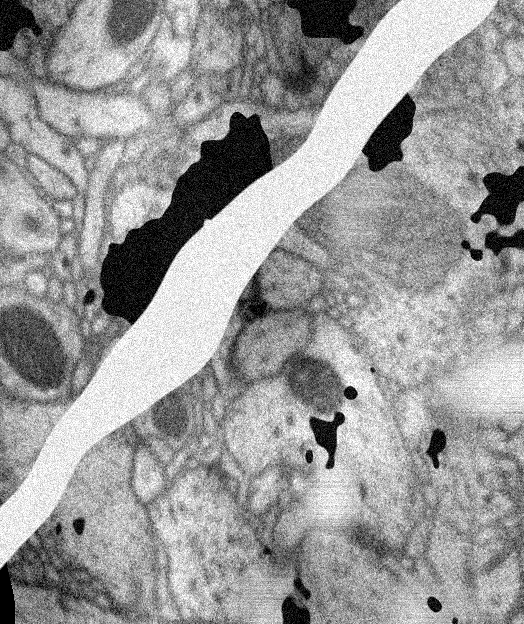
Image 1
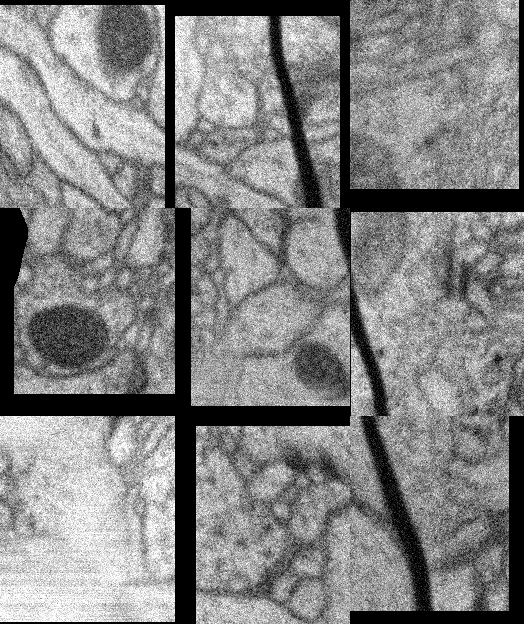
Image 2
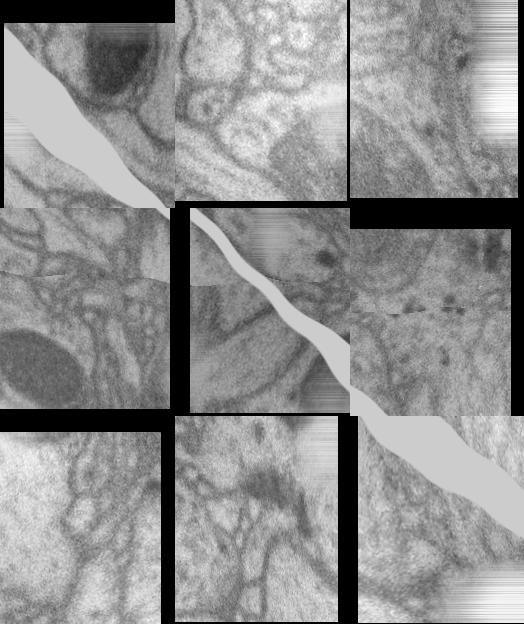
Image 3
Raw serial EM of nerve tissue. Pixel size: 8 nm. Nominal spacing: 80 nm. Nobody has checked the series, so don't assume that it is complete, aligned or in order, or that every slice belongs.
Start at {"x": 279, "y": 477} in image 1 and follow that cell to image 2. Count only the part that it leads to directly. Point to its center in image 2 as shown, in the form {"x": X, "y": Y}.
{"x": 267, "y": 484}

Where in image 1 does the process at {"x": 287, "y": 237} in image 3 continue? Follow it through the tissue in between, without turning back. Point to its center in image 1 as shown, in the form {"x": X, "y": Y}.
{"x": 287, "y": 284}

